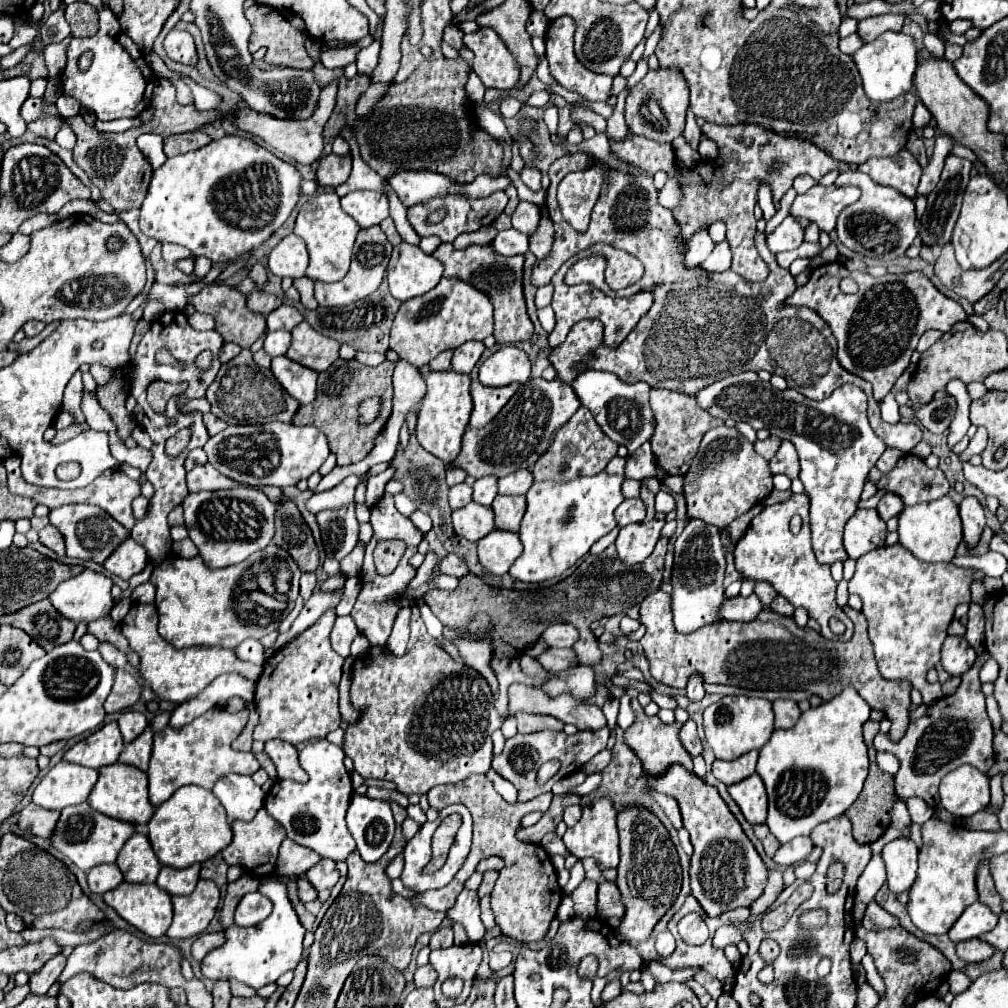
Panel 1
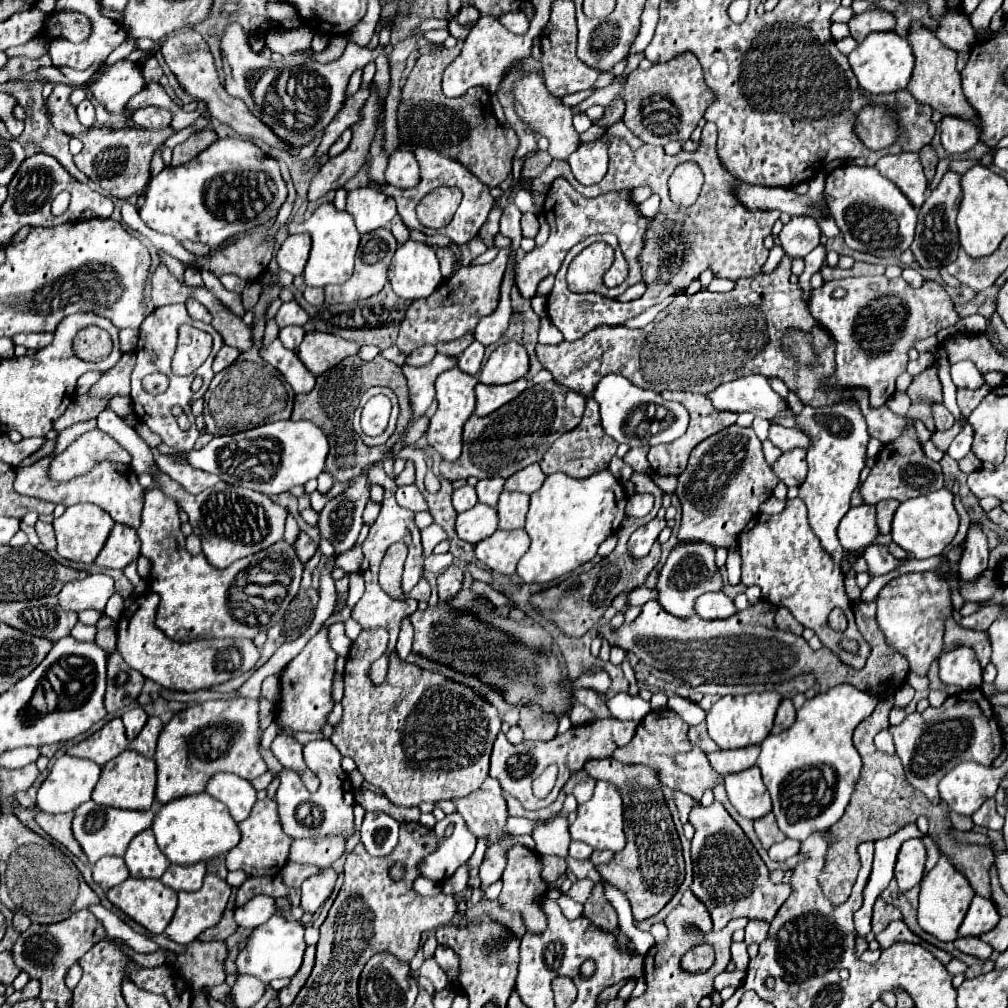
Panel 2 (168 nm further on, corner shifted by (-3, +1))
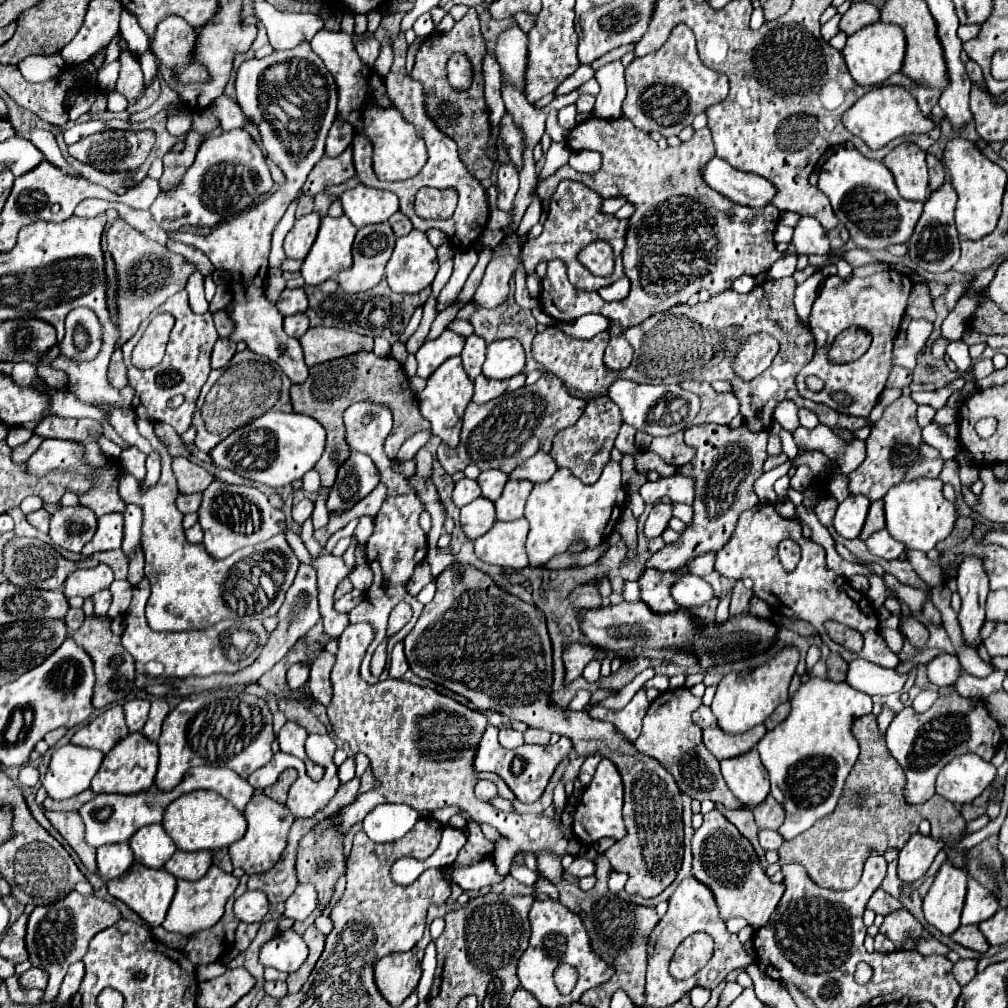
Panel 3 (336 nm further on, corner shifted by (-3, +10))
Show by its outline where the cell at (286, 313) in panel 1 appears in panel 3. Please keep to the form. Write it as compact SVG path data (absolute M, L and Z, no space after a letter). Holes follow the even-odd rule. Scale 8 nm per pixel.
M286 288L278 302L276 302L276 308L282 316L292 316L292 314L298 314L298 312L306 312L308 308L308 298L306 298L306 292L304 288Z

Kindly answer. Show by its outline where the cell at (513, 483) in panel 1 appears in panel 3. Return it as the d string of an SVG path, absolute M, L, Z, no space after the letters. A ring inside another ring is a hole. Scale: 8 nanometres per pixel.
M538 452L532 458L528 458L524 464L520 464L510 474L510 478L512 480L530 480L532 484L536 484L536 482L550 480L556 470L558 470L558 466L556 466L554 458L546 452Z

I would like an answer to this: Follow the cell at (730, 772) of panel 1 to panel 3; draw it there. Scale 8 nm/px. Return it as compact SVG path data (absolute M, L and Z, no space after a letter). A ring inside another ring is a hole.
M764 724L752 728L750 732L738 734L738 736L726 734L718 726L704 728L704 744L718 760L724 760L724 758L734 758L734 756L740 756L740 754L752 750L764 734L766 734Z

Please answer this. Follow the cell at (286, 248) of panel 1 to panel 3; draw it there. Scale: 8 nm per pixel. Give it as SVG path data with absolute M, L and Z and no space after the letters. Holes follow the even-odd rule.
M310 212L296 220L294 228L288 232L288 236L284 240L284 250L286 250L288 258L294 258L294 260L306 258L306 254L310 252L310 248L316 240L320 220L322 220L322 216L318 212Z

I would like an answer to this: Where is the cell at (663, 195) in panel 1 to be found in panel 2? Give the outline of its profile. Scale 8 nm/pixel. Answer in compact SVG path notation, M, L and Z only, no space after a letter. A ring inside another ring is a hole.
M652 195L650 199L646 199L642 205L640 205L640 213L646 215L646 217L654 217L654 213L658 213L658 207L660 207L660 201L658 201L658 195Z

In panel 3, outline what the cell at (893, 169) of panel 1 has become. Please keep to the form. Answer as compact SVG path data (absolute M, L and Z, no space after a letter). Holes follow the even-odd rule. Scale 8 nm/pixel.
M906 142L896 146L882 162L892 172L902 198L918 202L928 198L928 170L924 150Z

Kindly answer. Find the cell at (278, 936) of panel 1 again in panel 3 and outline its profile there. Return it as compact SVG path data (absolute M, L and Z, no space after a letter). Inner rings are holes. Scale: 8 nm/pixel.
M286 930L278 934L260 950L260 962L264 966L276 968L288 974L296 972L304 964L306 958L308 958L306 942L294 930Z

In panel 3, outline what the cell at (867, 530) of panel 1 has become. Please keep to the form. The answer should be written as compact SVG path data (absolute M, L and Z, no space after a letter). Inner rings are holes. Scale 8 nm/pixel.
M862 494L848 496L844 502L840 502L834 516L836 532L842 538L858 538L868 514L868 506L870 506L870 500Z

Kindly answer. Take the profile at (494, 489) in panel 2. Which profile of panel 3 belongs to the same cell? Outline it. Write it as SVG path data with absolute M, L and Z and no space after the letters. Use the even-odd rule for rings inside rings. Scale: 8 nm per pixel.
M486 470L478 476L478 484L482 488L482 496L496 502L504 490L504 484L506 484L508 476L504 472L498 472L498 470Z

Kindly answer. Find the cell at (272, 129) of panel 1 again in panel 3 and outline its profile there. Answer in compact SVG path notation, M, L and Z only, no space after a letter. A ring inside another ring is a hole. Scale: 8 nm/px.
M166 16L154 32L150 44L152 54L166 66L176 72L176 78L182 82L188 80L206 80L208 72L194 64L194 44L198 30L186 24L180 16Z

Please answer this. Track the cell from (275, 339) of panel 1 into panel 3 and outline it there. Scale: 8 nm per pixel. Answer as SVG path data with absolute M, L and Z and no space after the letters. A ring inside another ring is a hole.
M292 314L284 318L284 330L292 338L300 338L308 330L308 316L306 314Z

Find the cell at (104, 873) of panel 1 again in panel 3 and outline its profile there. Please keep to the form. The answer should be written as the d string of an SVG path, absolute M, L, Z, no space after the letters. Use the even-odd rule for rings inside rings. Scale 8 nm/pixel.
M108 844L98 848L98 874L106 880L122 876L134 862L128 844Z

